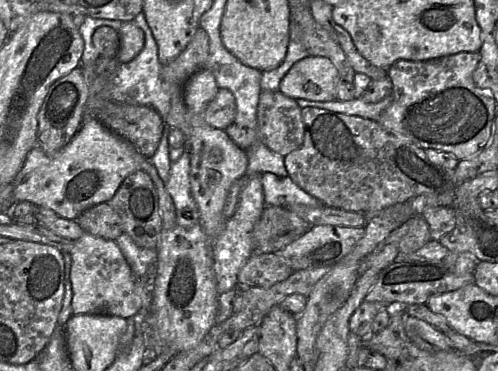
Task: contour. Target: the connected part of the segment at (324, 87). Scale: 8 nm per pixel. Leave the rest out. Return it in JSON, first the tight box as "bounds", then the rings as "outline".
{"bounds":[279,56,338,100],"outline":[[[307,56],[297,61],[281,80],[279,91],[293,99],[336,100],[338,72],[326,57]]]}

